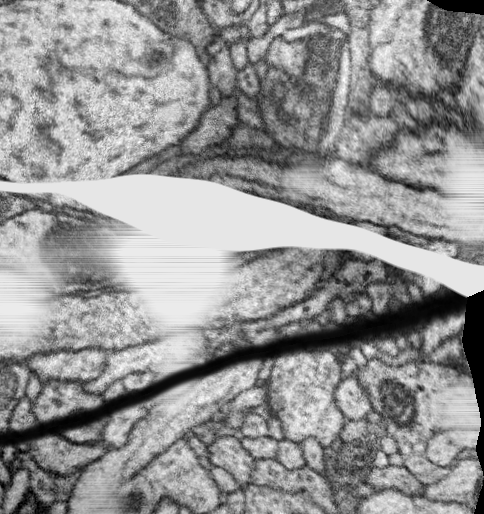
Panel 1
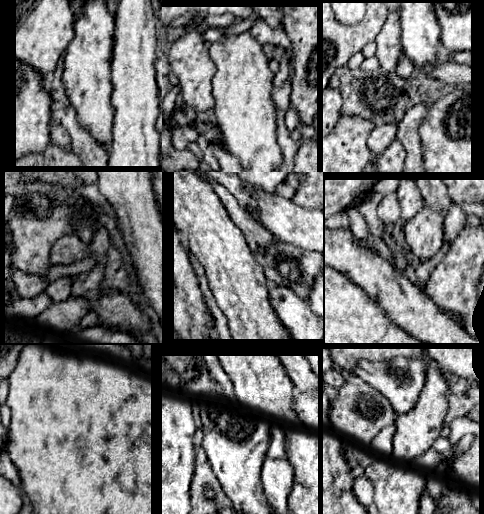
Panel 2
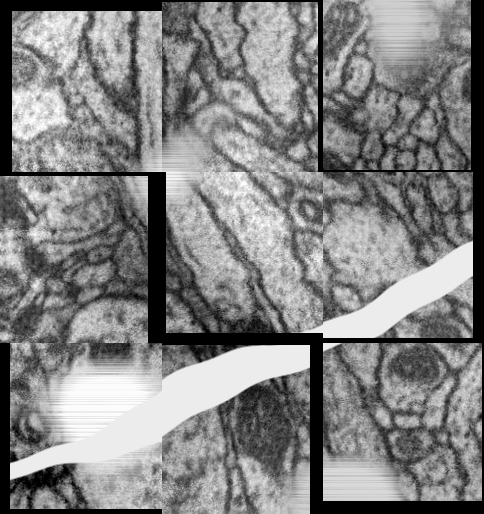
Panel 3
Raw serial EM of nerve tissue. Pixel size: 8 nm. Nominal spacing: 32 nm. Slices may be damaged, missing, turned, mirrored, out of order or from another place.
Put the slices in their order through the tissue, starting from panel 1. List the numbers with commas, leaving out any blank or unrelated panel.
1, 2, 3

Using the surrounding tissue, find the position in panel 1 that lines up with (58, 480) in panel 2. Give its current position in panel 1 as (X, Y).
(24, 32)

